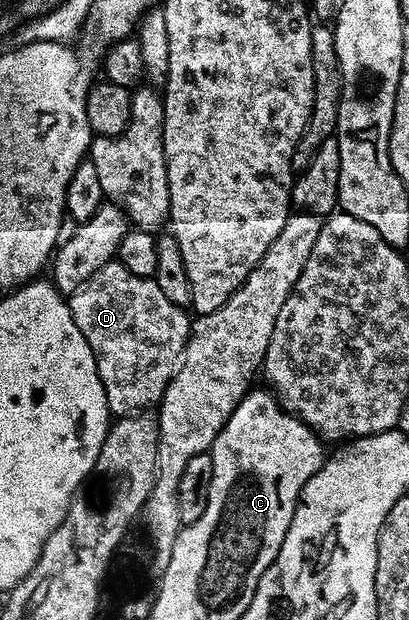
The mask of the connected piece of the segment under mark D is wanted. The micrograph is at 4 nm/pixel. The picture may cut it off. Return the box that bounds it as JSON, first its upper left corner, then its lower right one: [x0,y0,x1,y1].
[68,260,189,416]

